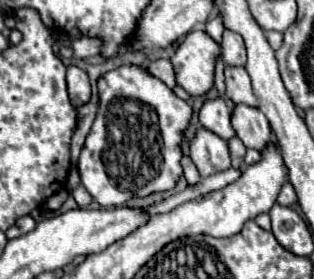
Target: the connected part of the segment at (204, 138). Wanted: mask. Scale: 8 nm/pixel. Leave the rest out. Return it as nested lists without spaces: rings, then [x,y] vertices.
[[[199,127],[189,141],[189,159],[195,163],[201,177],[209,177],[231,167],[227,141],[223,141],[205,127]]]

